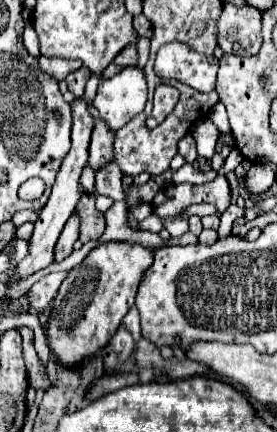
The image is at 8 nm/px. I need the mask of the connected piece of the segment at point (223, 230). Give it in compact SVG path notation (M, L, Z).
M230 204L230 206L221 214L220 226L218 228L218 237L225 238L231 235L232 224L239 217L244 217L244 209L236 204Z

